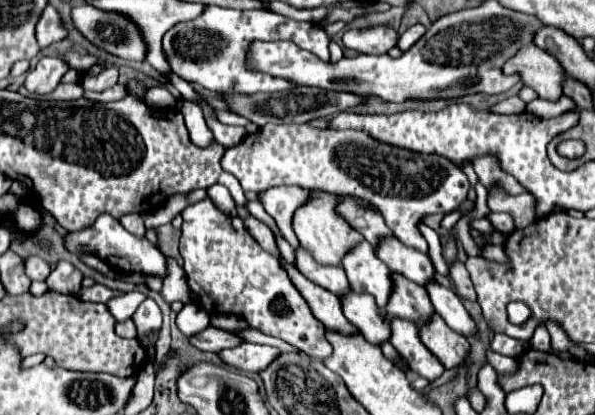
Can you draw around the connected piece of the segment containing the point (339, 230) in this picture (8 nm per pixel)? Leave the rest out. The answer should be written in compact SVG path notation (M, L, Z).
M312 192L312 196L314 198L306 206L300 206L294 212L294 218L292 218L294 232L300 240L300 244L316 258L316 262L320 262L324 266L340 266L340 262L344 260L344 254L348 250L352 250L352 246L356 246L356 242L362 242L364 238L356 230L352 230L342 216L338 216L334 212L334 208L336 208L334 194Z

